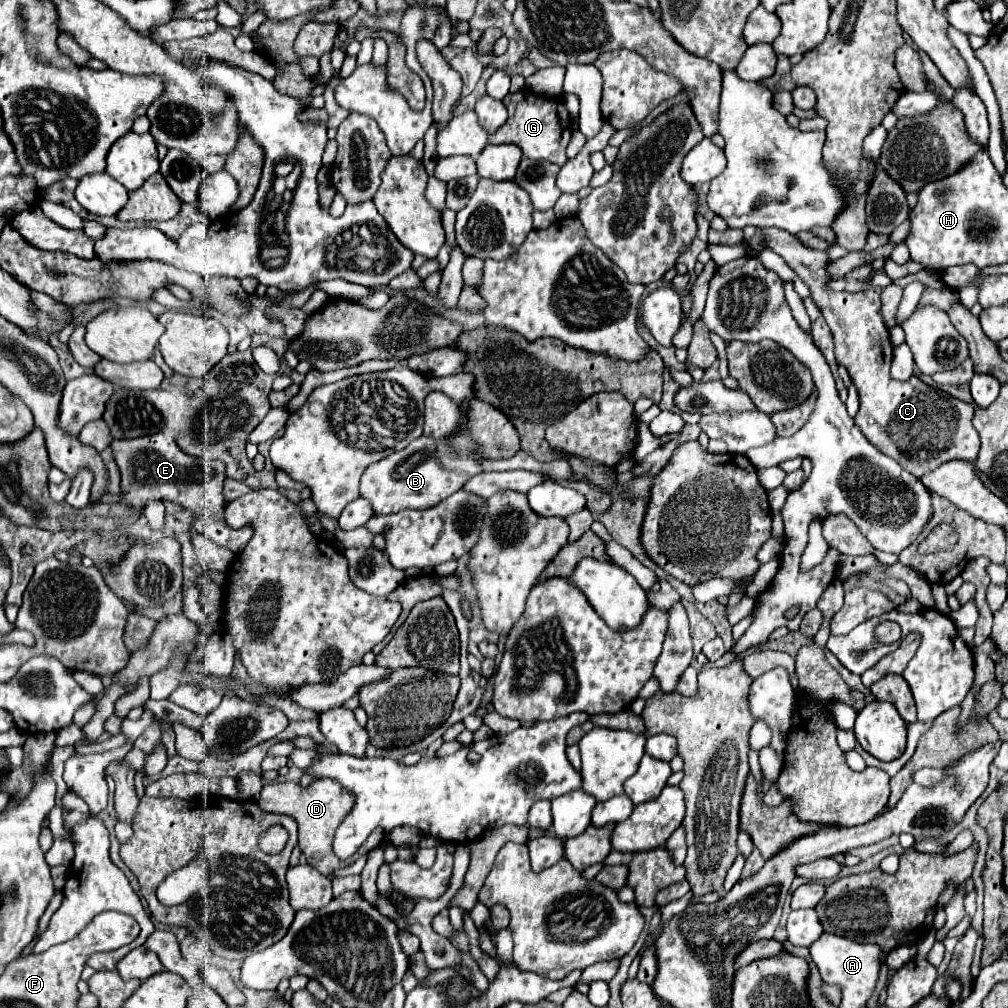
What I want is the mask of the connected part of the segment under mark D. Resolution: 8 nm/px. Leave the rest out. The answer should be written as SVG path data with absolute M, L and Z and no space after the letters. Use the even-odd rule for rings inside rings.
M317 779L307 787L301 787L297 781L279 781L279 783L273 783L271 789L263 787L263 791L257 799L257 805L265 813L289 815L297 821L297 827L299 827L299 843L297 845L299 845L299 849L307 857L307 863L313 865L319 873L323 873L327 877L331 875L333 869L353 865L361 855L367 855L369 851L373 851L375 847L379 847L383 843L383 829L375 829L375 833L371 833L371 837L367 837L367 841L357 849L357 853L351 859L335 857L335 853L333 853L335 829L339 827L339 823L343 821L343 817L349 813L351 805L353 805L351 793L347 793L337 781Z

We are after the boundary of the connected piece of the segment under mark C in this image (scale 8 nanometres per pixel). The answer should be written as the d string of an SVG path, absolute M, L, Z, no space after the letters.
M763 229L763 233L767 247L781 255L785 263L807 283L817 309L823 313L833 333L837 363L849 371L851 381L859 391L861 407L855 415L855 425L861 433L881 453L893 457L915 477L921 477L951 459L975 463L979 453L979 435L971 425L975 411L973 405L925 385L915 375L909 381L895 381L889 375L893 347L889 341L889 329L881 317L879 293L873 289L859 293L831 291L827 287L831 281L831 277L827 277L827 251L809 249L795 235L783 229Z

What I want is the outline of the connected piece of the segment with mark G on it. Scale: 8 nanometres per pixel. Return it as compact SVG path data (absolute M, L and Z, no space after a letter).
M521 89L517 93L509 93L503 99L509 119L503 127L499 127L497 133L489 137L491 145L501 145L501 143L515 143L521 147L523 155L527 159L545 159L557 165L565 163L565 147L571 139L571 127L561 121L559 117L559 103L553 97L539 97L527 89Z

